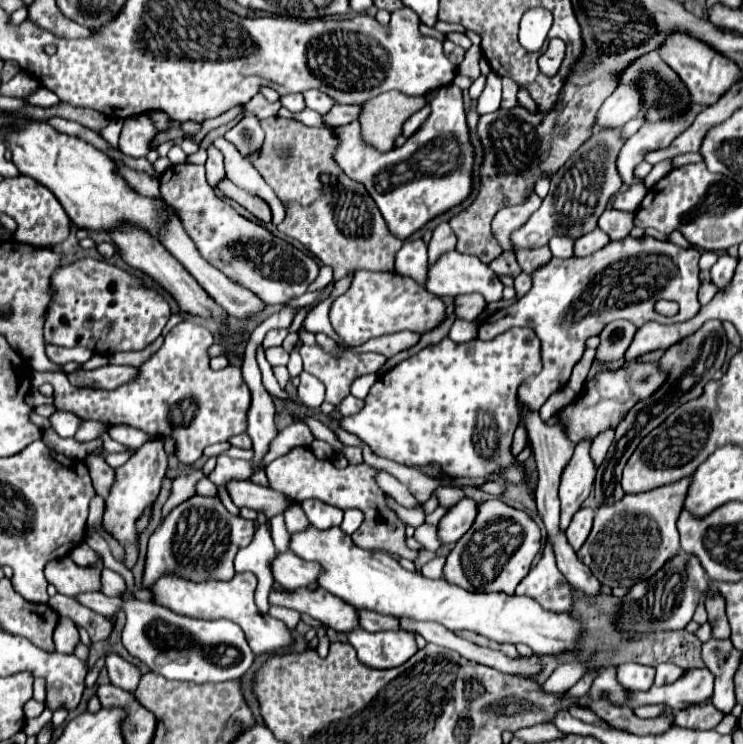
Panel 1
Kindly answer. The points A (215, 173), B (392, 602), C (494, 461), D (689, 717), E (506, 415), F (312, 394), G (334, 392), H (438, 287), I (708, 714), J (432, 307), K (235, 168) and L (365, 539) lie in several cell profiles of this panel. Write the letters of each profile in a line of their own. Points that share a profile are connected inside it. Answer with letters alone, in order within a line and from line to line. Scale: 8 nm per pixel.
A
B
C E
D I
F
G
H
J
K
L

